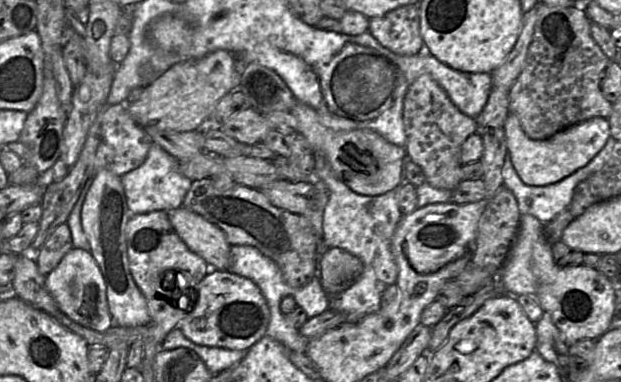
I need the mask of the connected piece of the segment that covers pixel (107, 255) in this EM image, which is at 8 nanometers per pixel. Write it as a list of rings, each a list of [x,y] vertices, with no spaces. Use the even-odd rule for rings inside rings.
[[[106,169],[98,171],[83,203],[81,223],[90,243],[90,253],[106,284],[107,302],[113,323],[127,328],[146,326],[151,321],[146,299],[129,268],[126,228],[132,215],[128,209],[121,176]]]

